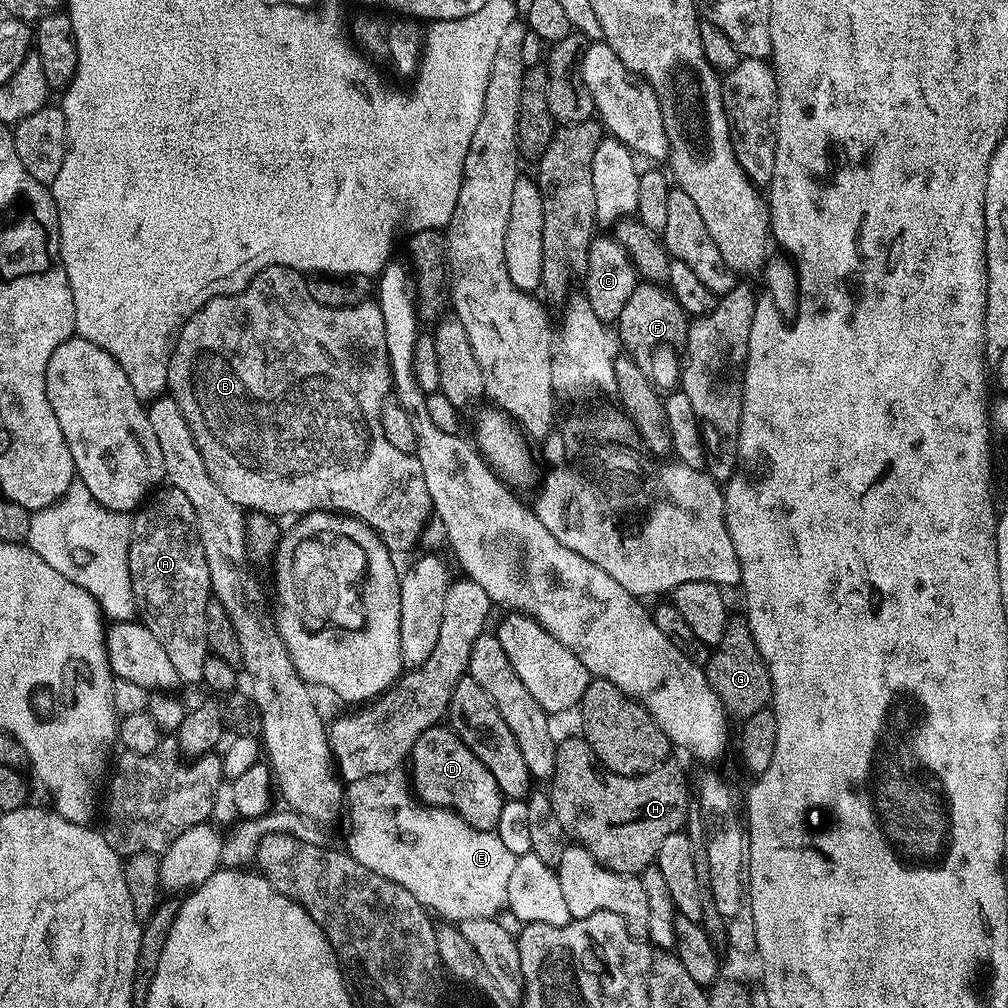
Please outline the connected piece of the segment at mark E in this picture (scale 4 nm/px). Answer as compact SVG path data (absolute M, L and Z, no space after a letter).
M382 772L347 785L346 808L352 814L350 854L359 864L366 866L366 870L382 874L382 878L390 878L390 882L398 882L402 890L410 890L420 904L446 916L447 921L482 918L488 912L499 916L508 903L510 873L516 861L516 857L502 843L499 831L475 828L451 807L421 802L410 787L409 777L404 777L402 772Z

